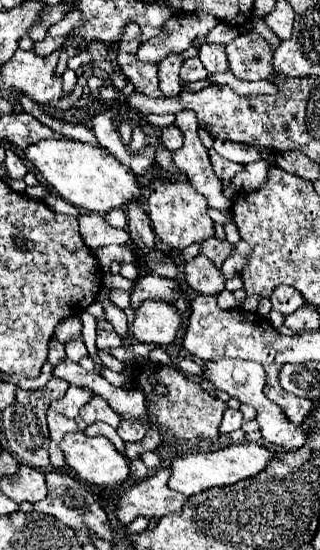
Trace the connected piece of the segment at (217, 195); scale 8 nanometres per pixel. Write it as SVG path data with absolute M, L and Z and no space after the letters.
M185 110L183 114L177 114L175 124L183 132L185 142L179 150L173 152L173 162L189 174L191 184L205 196L209 207L229 212L231 201L224 196L222 182L213 172L207 148L197 136L199 126L195 114L191 114L191 110Z

